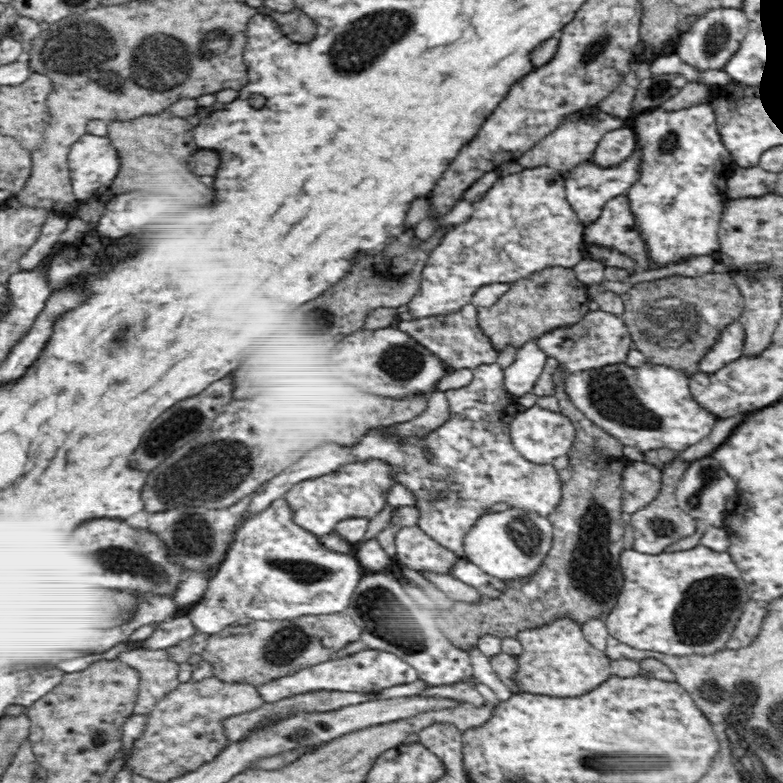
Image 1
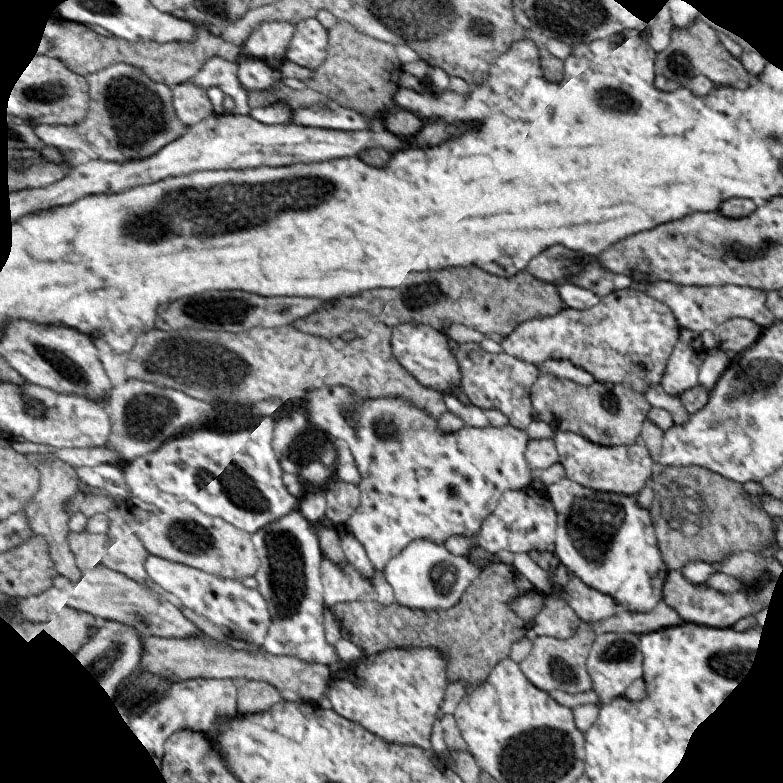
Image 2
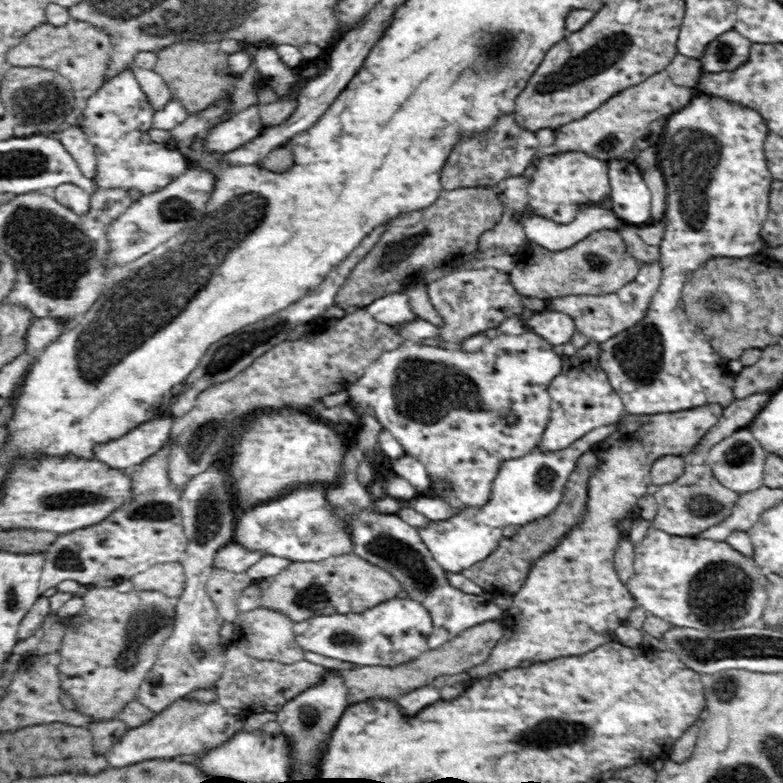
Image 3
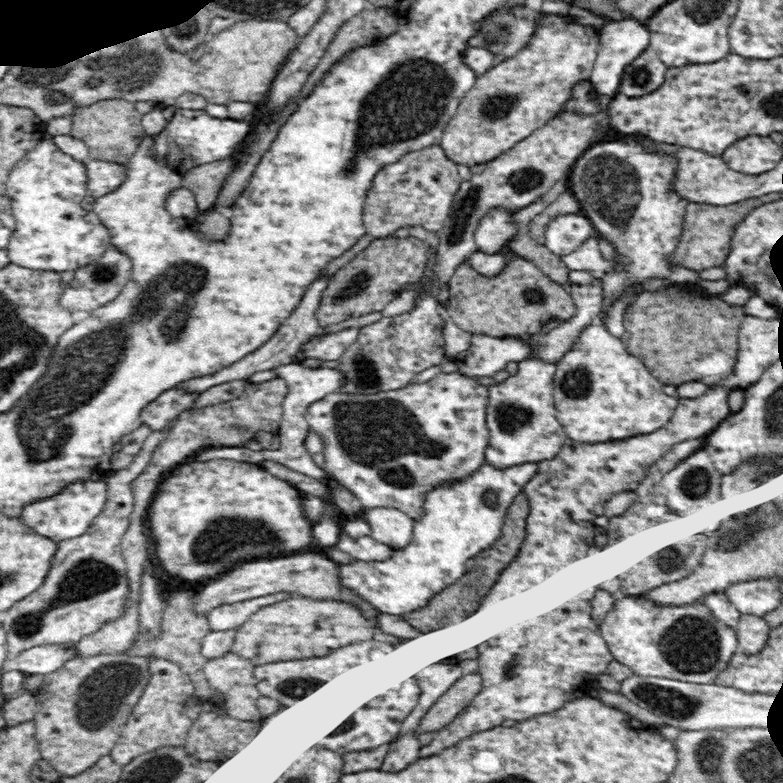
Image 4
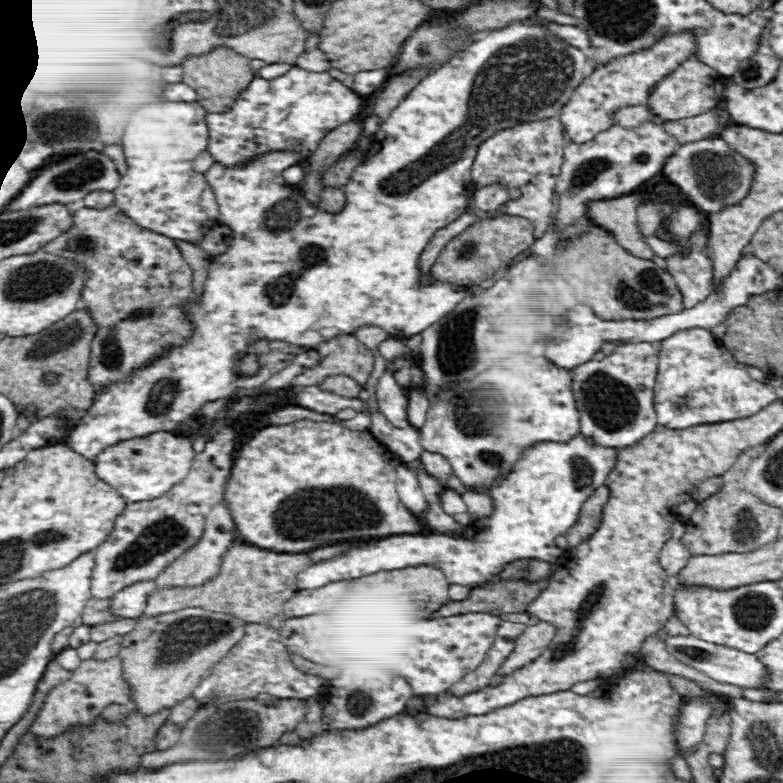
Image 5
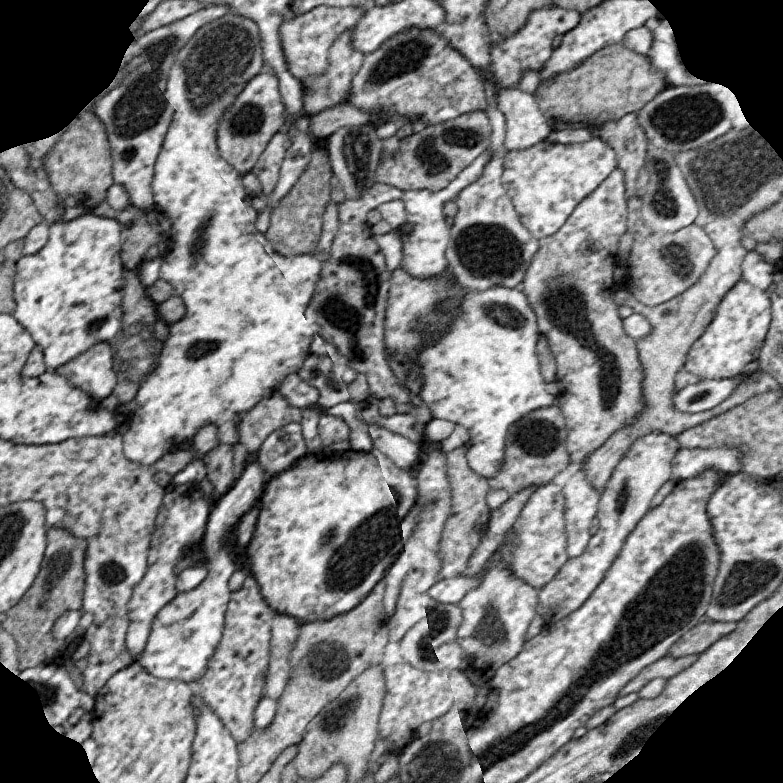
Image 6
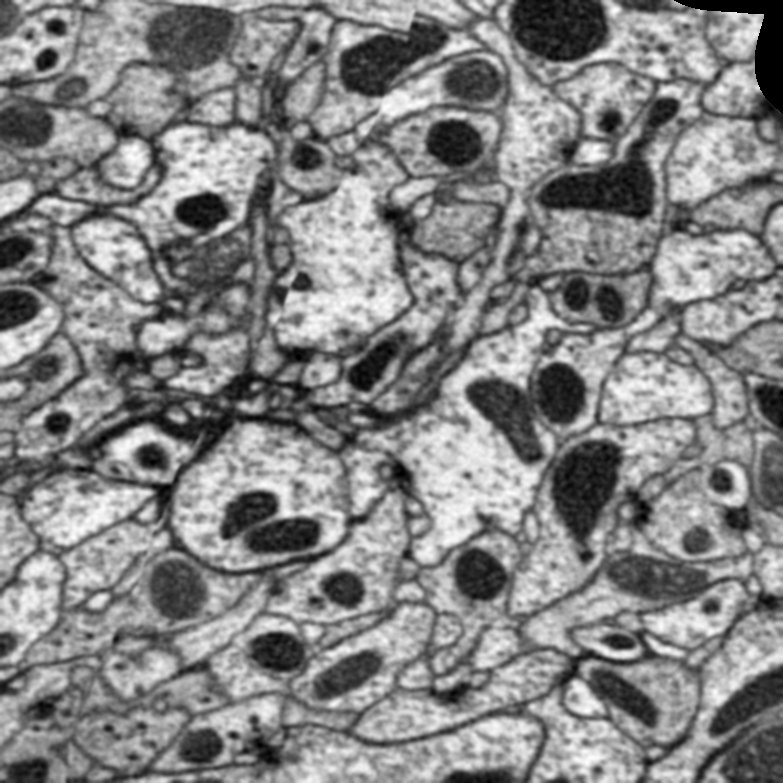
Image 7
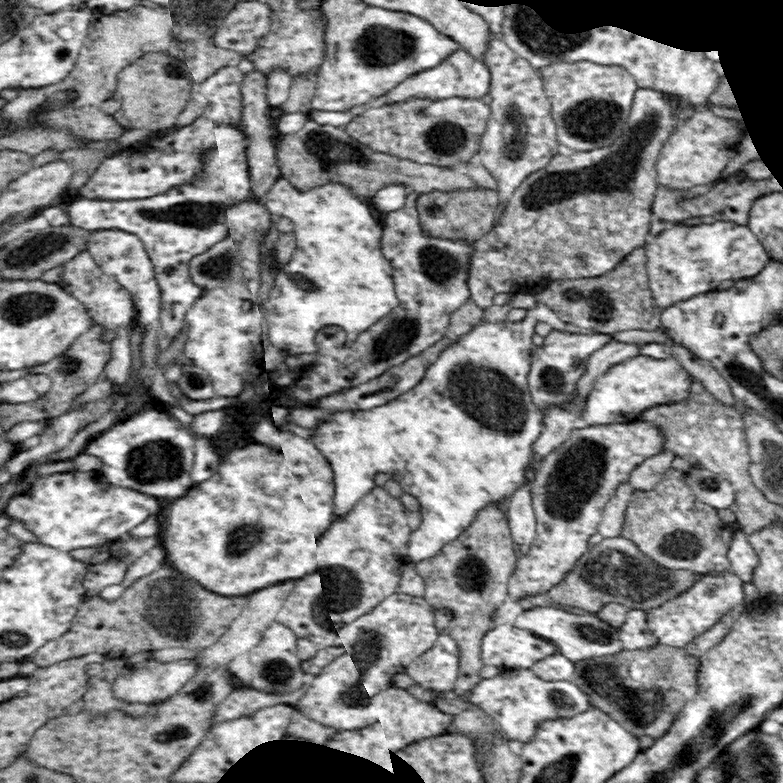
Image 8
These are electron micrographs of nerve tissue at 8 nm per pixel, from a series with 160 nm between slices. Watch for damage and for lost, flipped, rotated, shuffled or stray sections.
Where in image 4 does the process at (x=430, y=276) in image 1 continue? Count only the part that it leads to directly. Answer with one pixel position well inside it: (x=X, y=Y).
(x=499, y=227)

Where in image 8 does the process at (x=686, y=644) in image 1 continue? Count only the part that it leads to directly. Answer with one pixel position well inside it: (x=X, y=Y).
(x=677, y=623)

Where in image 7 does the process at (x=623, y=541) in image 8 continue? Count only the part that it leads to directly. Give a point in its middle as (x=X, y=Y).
(x=642, y=579)

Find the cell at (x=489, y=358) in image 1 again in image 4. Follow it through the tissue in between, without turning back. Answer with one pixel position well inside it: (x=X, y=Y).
(x=388, y=355)

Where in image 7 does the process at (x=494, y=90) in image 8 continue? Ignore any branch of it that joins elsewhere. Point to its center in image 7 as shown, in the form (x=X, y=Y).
(x=539, y=130)

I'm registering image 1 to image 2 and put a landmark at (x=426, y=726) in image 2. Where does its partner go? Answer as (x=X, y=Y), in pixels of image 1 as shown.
(x=593, y=653)

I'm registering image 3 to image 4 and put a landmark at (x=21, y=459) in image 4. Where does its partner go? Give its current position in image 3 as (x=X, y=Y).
(x=80, y=391)

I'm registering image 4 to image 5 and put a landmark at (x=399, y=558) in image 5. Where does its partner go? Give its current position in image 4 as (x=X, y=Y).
(x=313, y=585)

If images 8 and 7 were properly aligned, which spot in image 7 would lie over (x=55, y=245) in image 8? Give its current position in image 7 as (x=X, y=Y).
(x=47, y=244)

